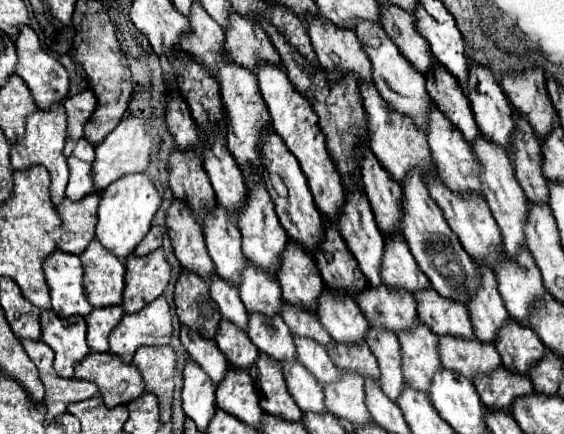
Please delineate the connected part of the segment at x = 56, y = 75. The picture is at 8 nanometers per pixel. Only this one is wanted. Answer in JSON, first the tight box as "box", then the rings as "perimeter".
{"box":[16,25,68,109],"perimeter":[[[24,25],[18,29],[18,37],[16,37],[16,55],[18,55],[18,63],[16,63],[16,75],[24,79],[24,83],[28,85],[36,105],[40,109],[48,109],[54,101],[62,101],[68,93],[68,73],[62,67],[60,61],[56,61],[54,57],[50,57],[42,45],[38,35],[34,33],[32,27]]]}

